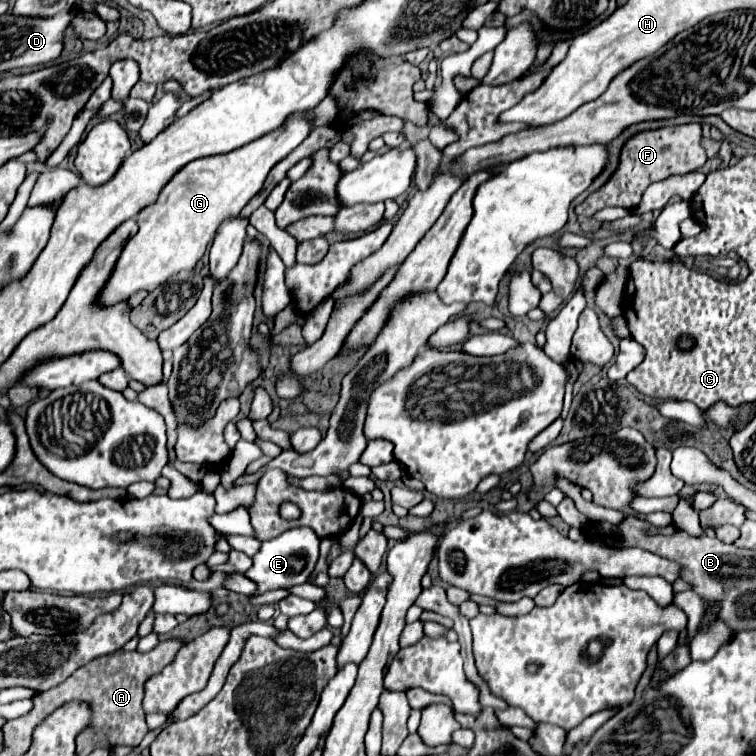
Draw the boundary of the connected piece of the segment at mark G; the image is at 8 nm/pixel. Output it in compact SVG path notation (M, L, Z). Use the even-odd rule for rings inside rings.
M294 112L292 116L288 116L288 120L276 128L270 134L260 136L258 140L246 144L244 148L236 148L228 154L218 154L218 156L208 156L208 158L198 158L190 164L186 164L160 192L158 202L144 208L136 220L138 220L138 234L126 242L116 268L108 280L108 284L104 286L104 290L100 292L100 302L102 304L116 304L120 300L128 300L134 292L138 290L148 290L152 292L154 288L158 288L164 280L168 280L170 276L182 272L182 270L192 270L196 266L196 262L204 256L208 242L214 240L216 228L230 216L238 216L240 210L248 204L248 200L258 194L258 190L262 188L268 172L280 162L284 160L298 144L304 142L304 138L308 138L308 134L312 132L314 126L314 114L312 112Z

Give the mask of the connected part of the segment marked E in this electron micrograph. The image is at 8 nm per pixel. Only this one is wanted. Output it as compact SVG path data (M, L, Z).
M292 528L292 530L286 530L284 534L276 536L274 540L262 542L260 550L252 558L250 570L244 572L244 576L256 584L256 592L252 592L250 596L260 596L270 590L292 588L292 586L308 582L308 578L318 562L318 556L320 556L320 540L312 532L312 528Z

